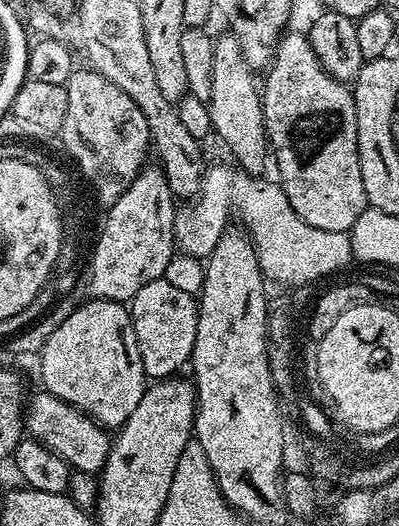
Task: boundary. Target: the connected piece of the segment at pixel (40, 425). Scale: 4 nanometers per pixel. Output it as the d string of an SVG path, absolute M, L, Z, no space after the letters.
M38 390L34 396L32 393L28 397L25 405L25 432L28 439L38 440L43 446L59 454L59 458L68 462L72 471L97 474L105 466L111 443L110 433L87 413L63 402L63 398L55 398L55 394Z

